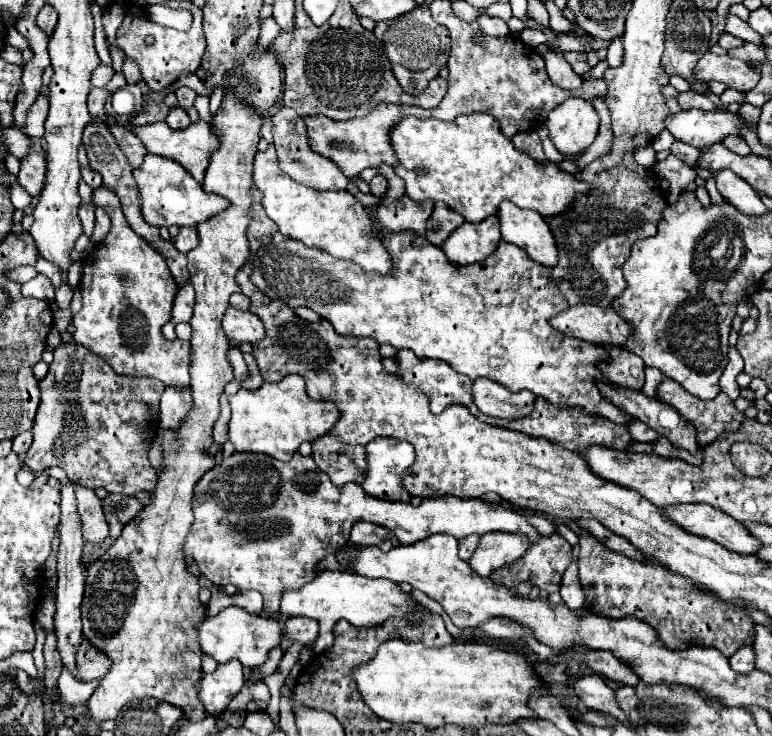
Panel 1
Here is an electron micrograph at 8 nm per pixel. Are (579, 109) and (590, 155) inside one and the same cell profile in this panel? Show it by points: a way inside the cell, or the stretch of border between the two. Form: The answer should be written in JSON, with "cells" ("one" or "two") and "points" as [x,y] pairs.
{"cells":"two","points":[[574,159],[591,146],[599,130],[600,119],[592,102]]}

